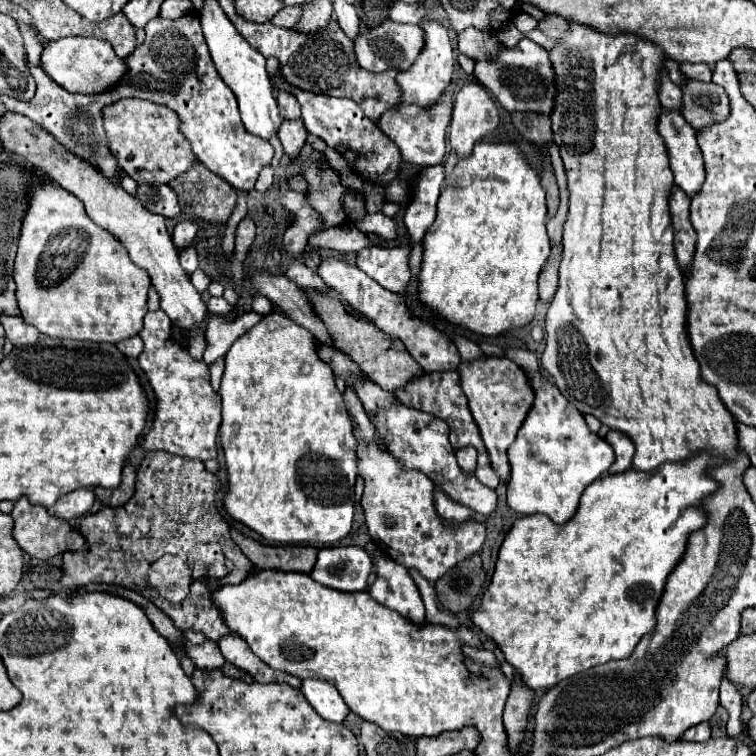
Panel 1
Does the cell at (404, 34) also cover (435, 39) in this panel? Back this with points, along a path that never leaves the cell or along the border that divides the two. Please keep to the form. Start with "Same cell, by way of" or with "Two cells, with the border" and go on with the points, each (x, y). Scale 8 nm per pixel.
Two cells, with the border (398, 72), (410, 69), (419, 52), (422, 51), (425, 39), (419, 24)

